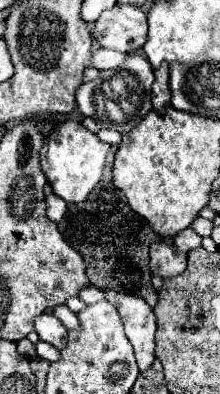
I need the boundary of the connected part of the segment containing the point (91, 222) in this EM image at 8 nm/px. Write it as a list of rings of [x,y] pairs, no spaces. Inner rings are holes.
[[[112,149],[106,159],[100,183],[92,189],[86,201],[68,205],[64,219],[58,223],[58,229],[64,235],[64,239],[82,253],[86,261],[86,273],[94,287],[138,295],[150,307],[154,307],[158,301],[158,293],[150,281],[152,273],[148,267],[148,247],[154,241],[160,241],[160,237],[152,231],[144,217],[140,217],[128,207],[124,193],[114,187],[112,183],[114,151],[116,149]]]

